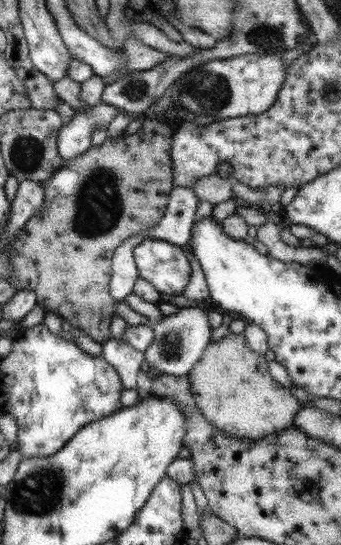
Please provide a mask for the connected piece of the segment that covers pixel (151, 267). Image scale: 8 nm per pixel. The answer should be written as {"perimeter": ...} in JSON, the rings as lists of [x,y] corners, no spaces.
{"perimeter":[[[145,239],[133,251],[139,278],[154,285],[161,295],[180,295],[191,278],[185,250],[164,240]]]}

